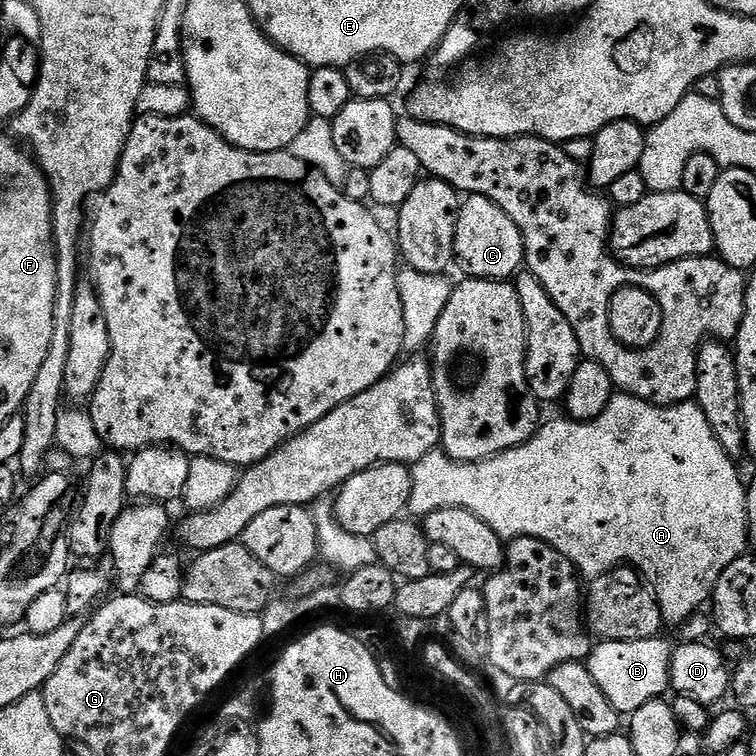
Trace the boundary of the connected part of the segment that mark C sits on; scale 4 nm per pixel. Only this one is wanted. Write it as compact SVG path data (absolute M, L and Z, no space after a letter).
M465 195L460 205L458 222L454 230L454 264L473 280L511 281L525 267L524 239L510 222L510 214L502 210L490 198Z

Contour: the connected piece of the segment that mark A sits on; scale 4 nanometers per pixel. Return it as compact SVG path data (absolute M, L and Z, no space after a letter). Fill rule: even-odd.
M616 394L606 406L606 410L598 414L598 418L593 420L563 419L552 420L549 424L548 421L541 423L535 434L526 443L478 462L461 464L459 460L450 458L442 450L426 454L418 463L411 465L412 485L407 511L413 517L423 518L434 510L446 510L447 508L470 510L474 518L482 518L482 522L486 522L486 526L490 526L490 530L494 530L494 534L498 534L505 542L517 540L523 536L538 538L546 542L551 548L558 550L566 558L570 558L577 573L584 578L601 576L611 568L631 566L640 573L648 587L651 588L652 595L660 604L660 613L664 615L665 625L682 625L684 621L699 613L711 601L714 586L718 586L718 578L722 578L722 570L726 570L726 566L730 566L734 558L743 556L749 551L746 484L743 479L740 481L740 472L736 469L737 461L728 456L726 450L722 450L722 446L718 446L718 438L714 438L714 430L710 430L710 422L706 422L706 414L702 414L702 410L695 402L671 404L664 408L660 404L651 404L633 396Z

